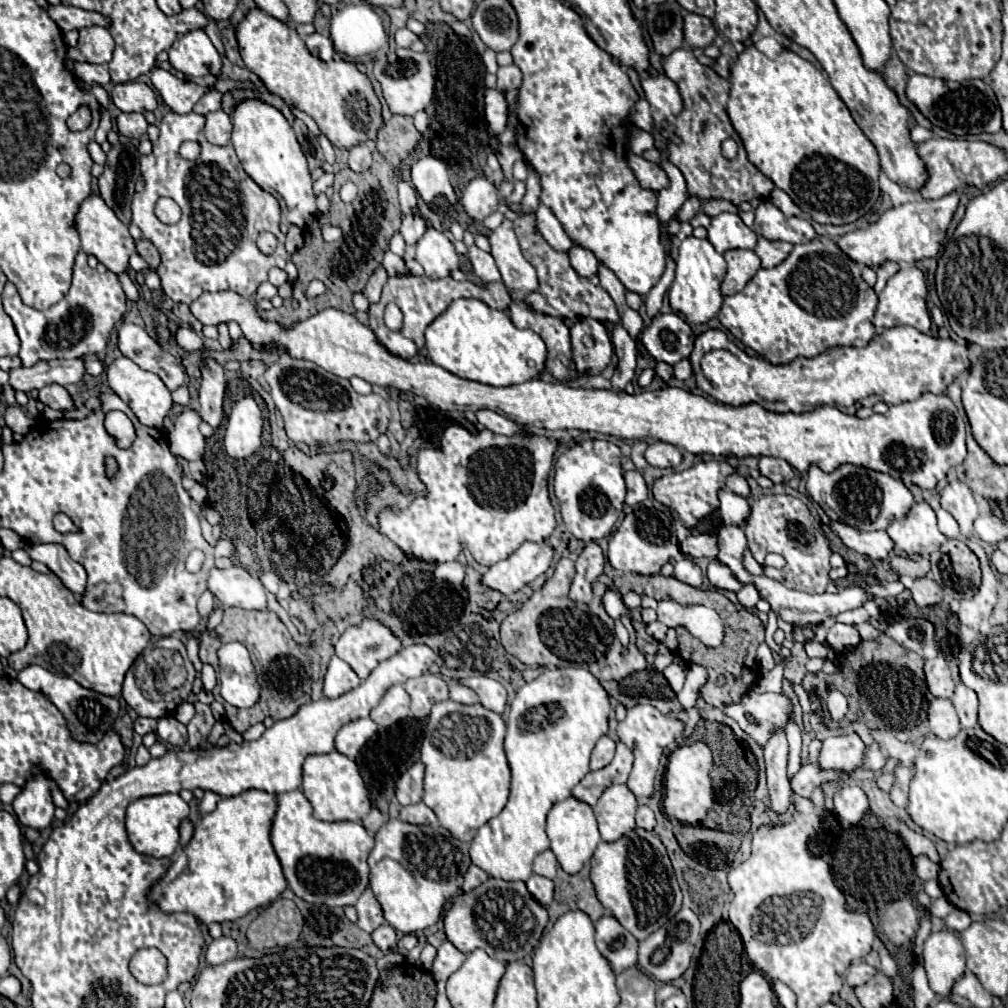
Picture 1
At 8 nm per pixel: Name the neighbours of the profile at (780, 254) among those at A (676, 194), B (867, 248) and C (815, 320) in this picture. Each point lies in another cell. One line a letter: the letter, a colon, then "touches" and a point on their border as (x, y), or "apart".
A: apart
B: apart
C: touches (781, 261)

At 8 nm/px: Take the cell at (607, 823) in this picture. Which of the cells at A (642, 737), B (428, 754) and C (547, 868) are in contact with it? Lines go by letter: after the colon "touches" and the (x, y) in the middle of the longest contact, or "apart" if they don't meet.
A: touches (631, 792)
B: apart
C: apart

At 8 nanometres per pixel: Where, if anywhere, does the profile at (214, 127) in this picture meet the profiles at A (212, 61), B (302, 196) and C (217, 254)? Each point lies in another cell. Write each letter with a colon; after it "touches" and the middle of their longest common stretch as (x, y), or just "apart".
A: apart
B: touches (232, 129)
C: touches (207, 139)

